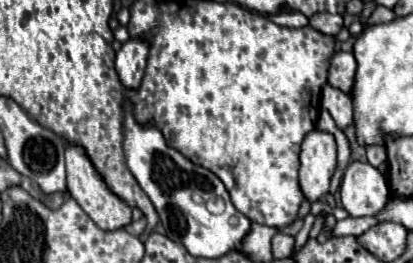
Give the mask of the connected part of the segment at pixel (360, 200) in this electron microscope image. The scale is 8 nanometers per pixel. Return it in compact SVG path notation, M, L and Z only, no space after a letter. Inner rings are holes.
M349 163L339 187L340 199L351 217L375 217L391 193L385 177L369 163Z

